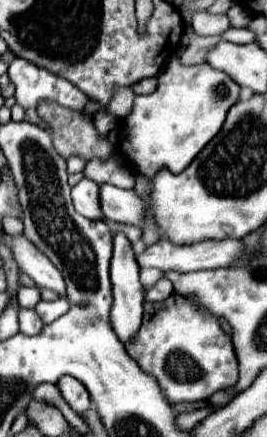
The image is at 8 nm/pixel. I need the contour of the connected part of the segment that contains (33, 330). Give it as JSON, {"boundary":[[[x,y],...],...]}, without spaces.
{"boundary":[[[20,307],[18,319],[20,319],[20,331],[22,331],[22,333],[26,333],[26,335],[38,335],[38,333],[40,333],[40,329],[44,327],[42,319],[38,317],[38,313],[36,313],[34,309]]]}

